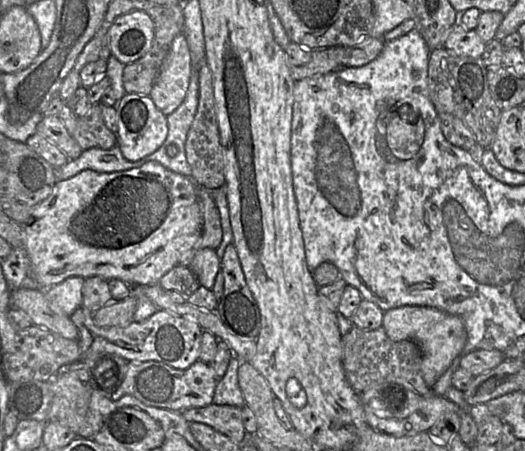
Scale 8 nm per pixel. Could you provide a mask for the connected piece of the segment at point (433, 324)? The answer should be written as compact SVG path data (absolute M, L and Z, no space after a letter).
M405 305L389 309L384 312L382 327L394 342L411 340L417 343L422 352L422 376L430 388L433 388L452 362L463 355L467 341L465 326L460 317L428 306Z

